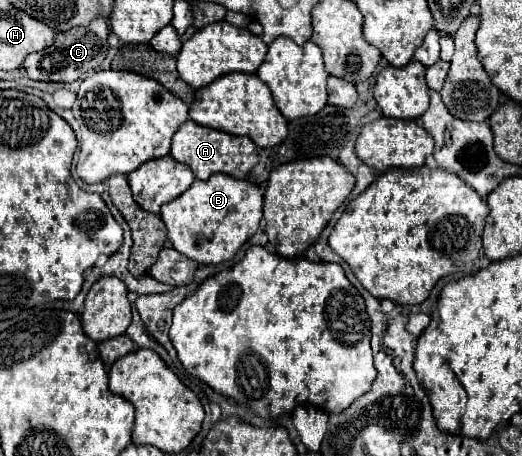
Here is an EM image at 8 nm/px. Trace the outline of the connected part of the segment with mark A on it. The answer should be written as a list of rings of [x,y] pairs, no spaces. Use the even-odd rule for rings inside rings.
[[[191,119],[183,123],[179,131],[173,135],[171,157],[181,163],[187,163],[197,179],[209,179],[213,173],[227,173],[235,179],[245,179],[249,171],[259,163],[257,145],[249,137],[235,137],[223,131],[215,131],[215,129],[197,125]]]

